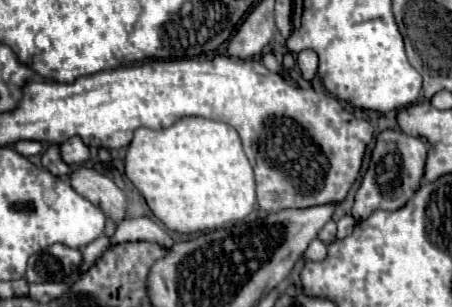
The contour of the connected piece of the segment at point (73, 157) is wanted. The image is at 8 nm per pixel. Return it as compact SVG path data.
M71 137L69 141L61 143L61 157L67 165L81 165L89 159L89 147L83 143L81 137Z

